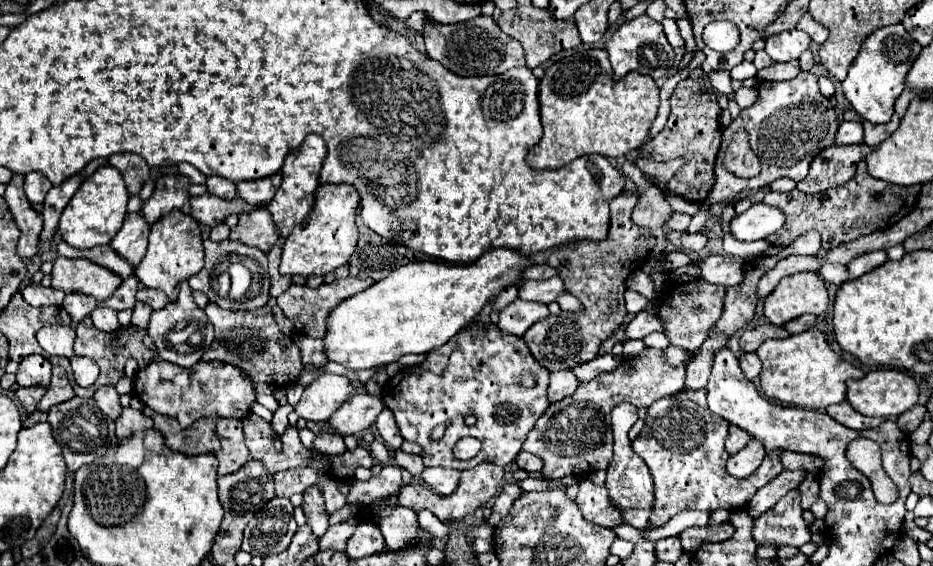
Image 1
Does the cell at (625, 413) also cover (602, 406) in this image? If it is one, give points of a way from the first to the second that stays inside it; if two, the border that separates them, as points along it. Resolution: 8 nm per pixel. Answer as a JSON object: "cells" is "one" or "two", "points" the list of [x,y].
{"cells":"two","points":[[606,470],[610,467],[613,460],[611,413],[622,402],[629,402],[637,408],[638,419],[628,433],[631,442]]}

